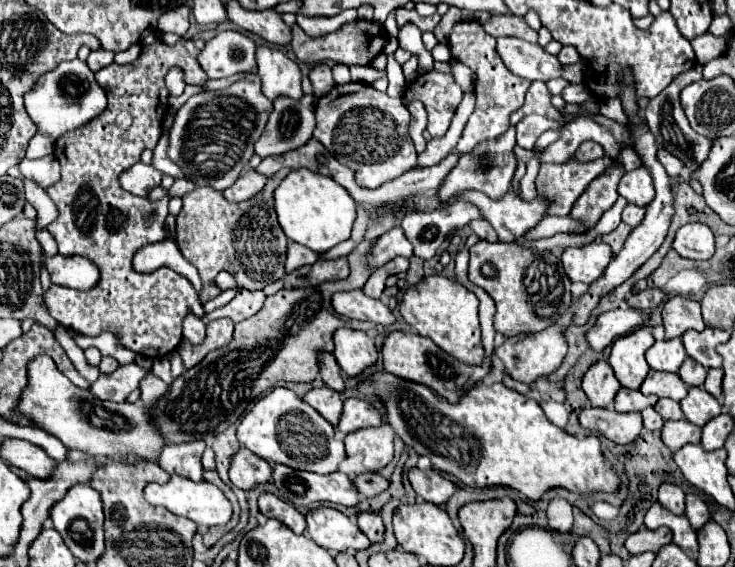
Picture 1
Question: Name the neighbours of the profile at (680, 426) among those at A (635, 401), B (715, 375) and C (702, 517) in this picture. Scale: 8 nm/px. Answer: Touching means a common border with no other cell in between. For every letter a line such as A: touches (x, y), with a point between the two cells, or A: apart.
A: apart
B: apart
C: apart

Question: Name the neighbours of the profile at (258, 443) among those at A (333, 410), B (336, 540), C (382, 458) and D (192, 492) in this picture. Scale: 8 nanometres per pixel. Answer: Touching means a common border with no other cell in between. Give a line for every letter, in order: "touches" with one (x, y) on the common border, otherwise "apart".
A: touches (319, 414)
B: apart
C: touches (344, 446)
D: apart

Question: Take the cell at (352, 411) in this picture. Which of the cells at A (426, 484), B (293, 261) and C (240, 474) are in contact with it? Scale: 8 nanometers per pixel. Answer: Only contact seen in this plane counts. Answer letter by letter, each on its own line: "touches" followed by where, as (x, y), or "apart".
A: apart
B: apart
C: apart

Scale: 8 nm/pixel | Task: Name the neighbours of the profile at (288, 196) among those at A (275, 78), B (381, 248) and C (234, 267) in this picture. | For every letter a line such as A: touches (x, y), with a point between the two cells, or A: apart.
A: apart
B: apart
C: touches (275, 208)

